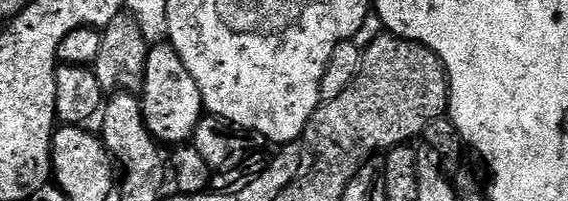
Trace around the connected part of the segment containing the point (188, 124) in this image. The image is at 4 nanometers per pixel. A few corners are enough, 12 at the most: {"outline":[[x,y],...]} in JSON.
{"outline":[[154,45],[139,91],[158,143],[185,144],[199,84],[172,45]]}

